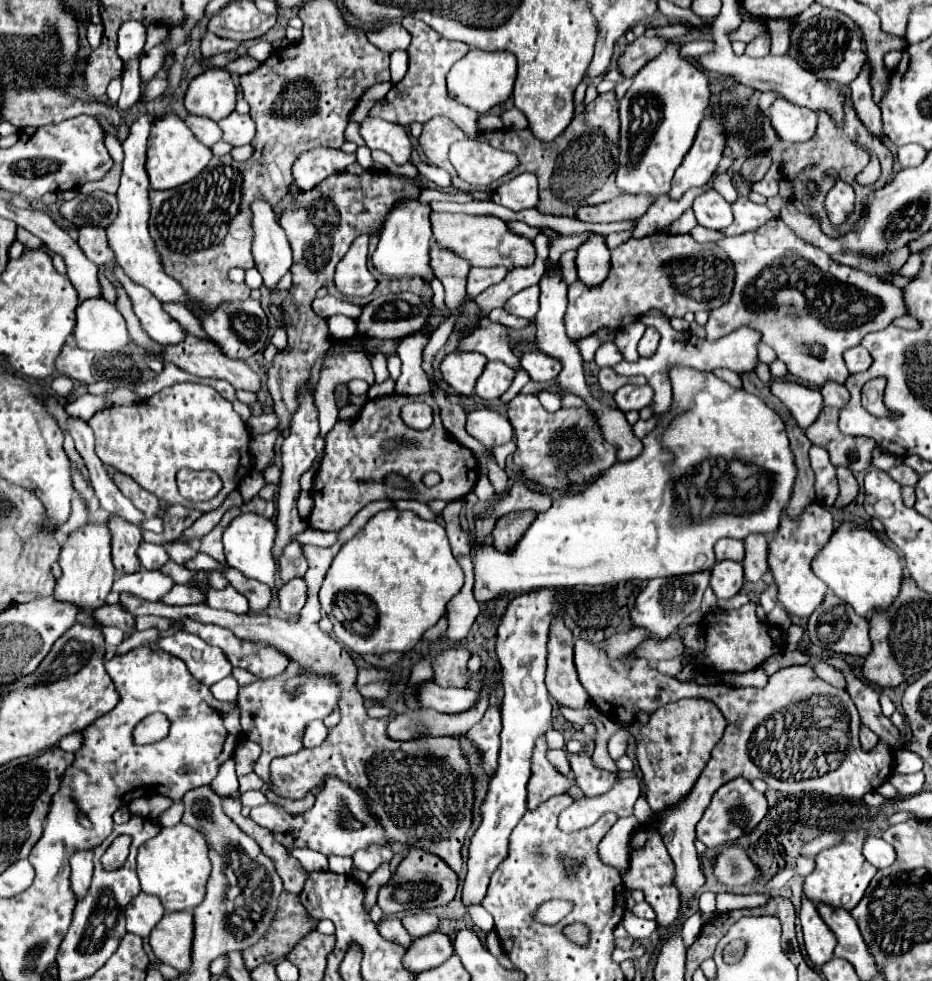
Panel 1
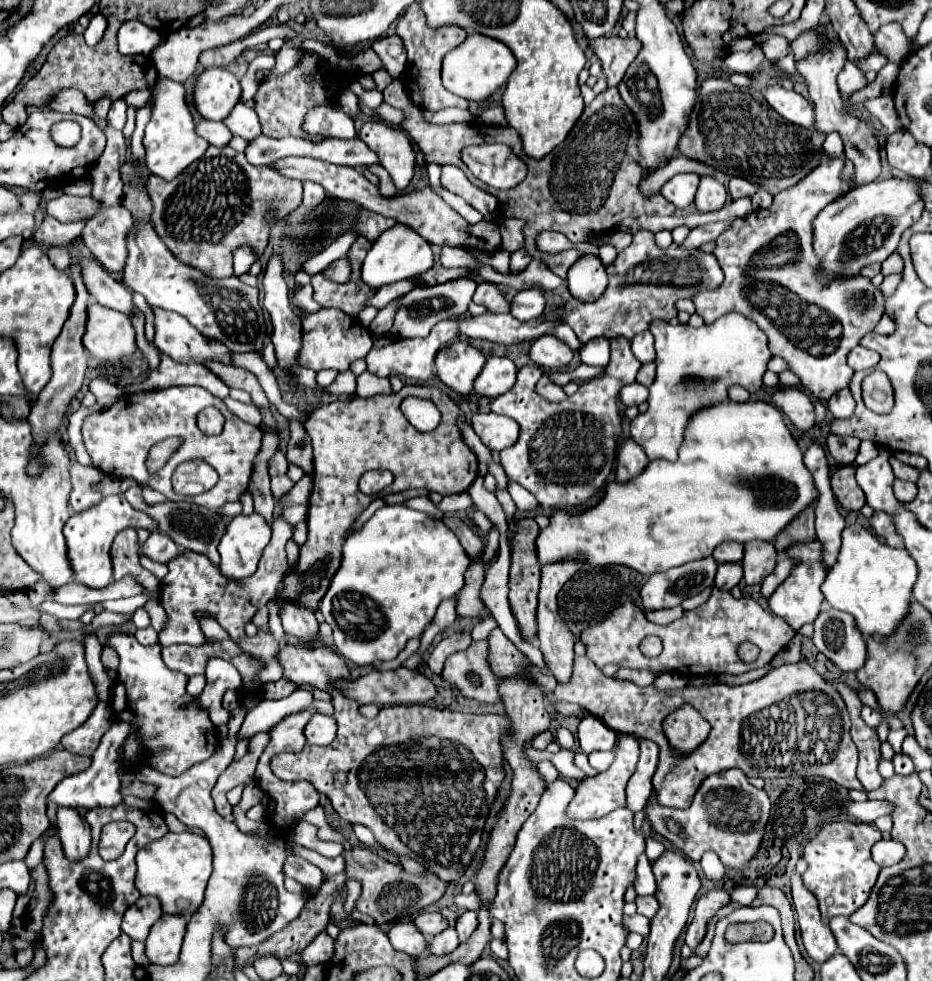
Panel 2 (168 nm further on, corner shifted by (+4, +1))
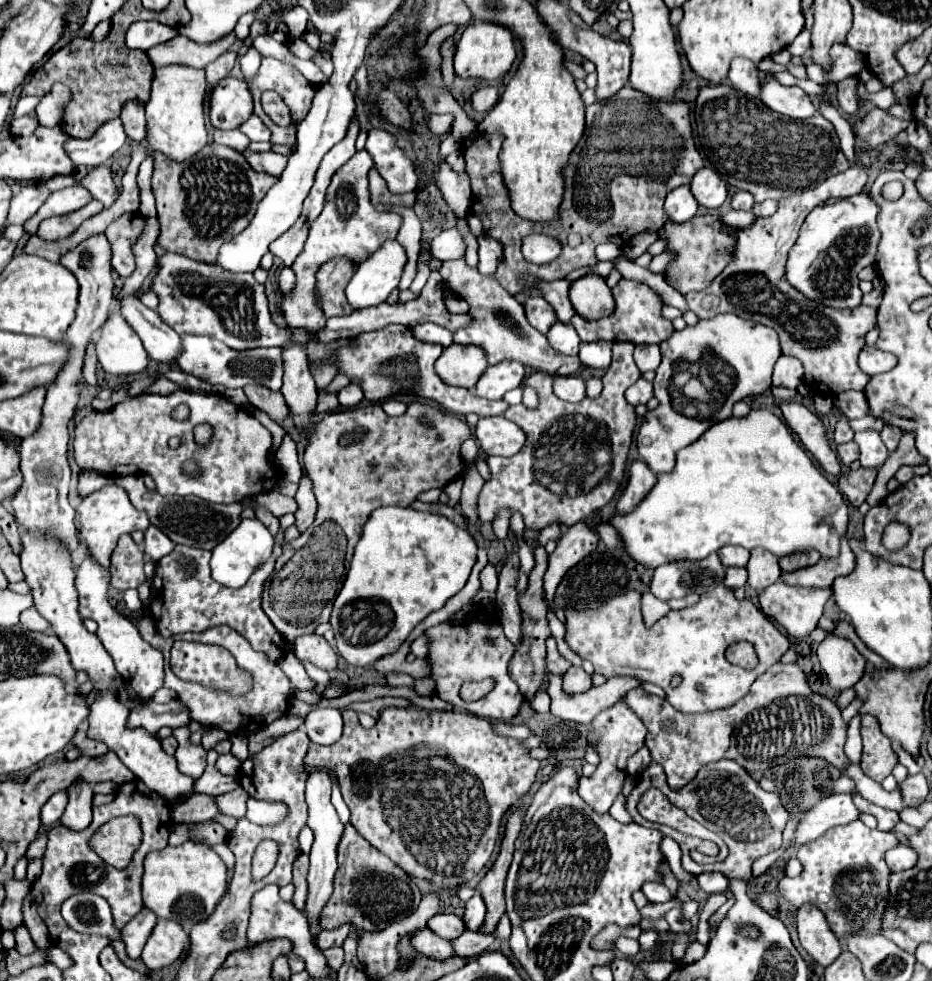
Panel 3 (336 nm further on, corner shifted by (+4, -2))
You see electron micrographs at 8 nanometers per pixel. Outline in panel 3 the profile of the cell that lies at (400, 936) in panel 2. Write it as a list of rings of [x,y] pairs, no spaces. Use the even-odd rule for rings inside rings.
[[[421,929],[413,935],[411,939],[415,951],[419,951],[421,955],[425,957],[431,957],[431,959],[449,959],[453,957],[453,947],[451,947],[451,941],[435,935],[431,929]]]

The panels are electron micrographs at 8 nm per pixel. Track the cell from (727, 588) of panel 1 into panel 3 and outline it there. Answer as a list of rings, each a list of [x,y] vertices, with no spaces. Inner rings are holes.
[[[729,567],[725,575],[725,587],[727,589],[739,589],[747,583],[747,569],[745,567]]]

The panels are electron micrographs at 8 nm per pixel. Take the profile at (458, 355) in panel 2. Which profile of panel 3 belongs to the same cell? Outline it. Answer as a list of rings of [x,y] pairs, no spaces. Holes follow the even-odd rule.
[[[451,343],[445,347],[441,357],[435,361],[435,371],[447,385],[475,387],[483,371],[487,369],[487,355],[483,347]]]

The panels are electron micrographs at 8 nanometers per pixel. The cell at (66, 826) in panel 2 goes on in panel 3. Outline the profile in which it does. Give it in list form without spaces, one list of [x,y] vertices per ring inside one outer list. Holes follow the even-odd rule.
[[[77,779],[67,789],[69,803],[61,817],[61,825],[69,829],[85,829],[91,823],[91,799],[93,799],[93,785]]]

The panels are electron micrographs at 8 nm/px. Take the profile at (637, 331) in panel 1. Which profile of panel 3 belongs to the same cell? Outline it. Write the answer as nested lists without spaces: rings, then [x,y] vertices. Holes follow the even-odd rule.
[[[615,341],[613,343],[613,361],[603,375],[603,391],[597,399],[585,397],[579,403],[567,403],[561,401],[553,393],[553,377],[541,371],[535,371],[531,377],[525,379],[523,385],[531,385],[539,393],[539,407],[537,409],[527,409],[525,405],[511,405],[505,411],[505,419],[517,423],[525,435],[527,441],[523,449],[513,455],[513,457],[487,457],[487,465],[491,471],[489,481],[485,481],[481,493],[479,493],[479,517],[481,521],[495,521],[497,513],[501,509],[509,509],[511,513],[519,511],[523,515],[523,521],[529,529],[541,531],[543,527],[551,523],[561,523],[565,527],[571,527],[579,519],[591,515],[595,509],[601,509],[607,505],[613,495],[617,493],[623,477],[625,477],[625,467],[627,467],[627,455],[631,449],[633,441],[633,431],[637,425],[637,413],[635,407],[627,403],[623,397],[625,389],[631,387],[639,377],[639,369],[633,361],[633,343],[627,341]]]

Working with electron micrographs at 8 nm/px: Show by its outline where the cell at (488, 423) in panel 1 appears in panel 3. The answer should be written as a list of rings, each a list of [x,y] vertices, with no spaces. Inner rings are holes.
[[[483,417],[475,427],[475,439],[487,455],[511,457],[525,443],[523,431],[503,417]]]

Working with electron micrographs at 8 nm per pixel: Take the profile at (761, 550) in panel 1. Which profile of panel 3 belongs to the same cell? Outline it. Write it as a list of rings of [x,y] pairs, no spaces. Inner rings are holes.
[[[753,549],[747,571],[749,571],[749,581],[747,581],[749,587],[753,587],[755,591],[763,591],[781,577],[779,557],[765,549]]]

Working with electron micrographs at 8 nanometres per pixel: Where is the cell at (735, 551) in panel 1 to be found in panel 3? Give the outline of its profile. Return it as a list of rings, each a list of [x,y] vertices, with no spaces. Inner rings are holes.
[[[727,545],[727,547],[719,549],[717,555],[719,555],[723,567],[745,567],[751,557],[751,553],[747,549],[735,547],[735,545]]]

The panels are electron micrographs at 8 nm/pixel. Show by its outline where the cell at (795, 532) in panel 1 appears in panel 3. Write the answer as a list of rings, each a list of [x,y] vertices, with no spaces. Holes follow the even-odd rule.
[[[777,581],[777,585],[767,587],[759,595],[759,605],[761,605],[761,611],[773,623],[781,625],[791,637],[803,639],[803,637],[807,637],[817,627],[829,595],[831,595],[829,589],[815,589],[815,587],[797,587],[797,589],[793,589],[791,585],[783,583],[783,581]]]

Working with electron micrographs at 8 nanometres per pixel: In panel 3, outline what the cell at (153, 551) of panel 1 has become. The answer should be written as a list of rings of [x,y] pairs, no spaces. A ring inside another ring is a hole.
[[[149,525],[149,529],[145,531],[145,553],[153,561],[159,561],[161,557],[169,555],[173,551],[173,547],[175,547],[175,543],[163,531],[159,531],[159,527]]]

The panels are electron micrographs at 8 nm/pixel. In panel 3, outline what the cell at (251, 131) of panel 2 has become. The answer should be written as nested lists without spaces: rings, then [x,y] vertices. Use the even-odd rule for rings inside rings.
[[[251,115],[241,127],[239,131],[243,131],[251,141],[269,141],[271,139],[271,131],[267,131],[267,127],[263,125],[263,121],[257,115]]]

